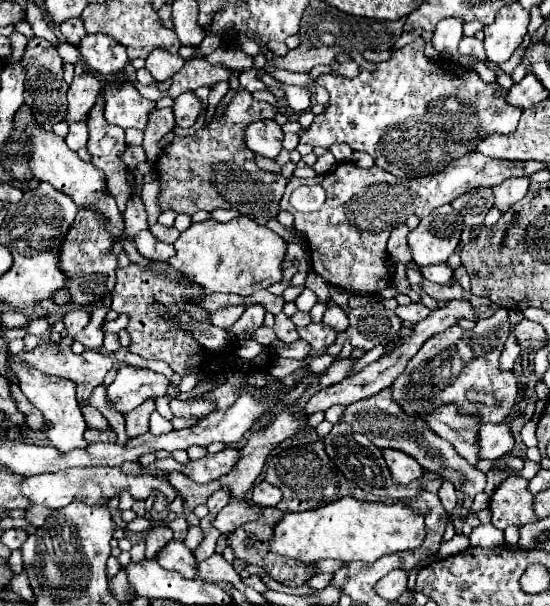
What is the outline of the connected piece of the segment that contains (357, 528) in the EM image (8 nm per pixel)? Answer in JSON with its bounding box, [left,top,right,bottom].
[270,497,426,563]

